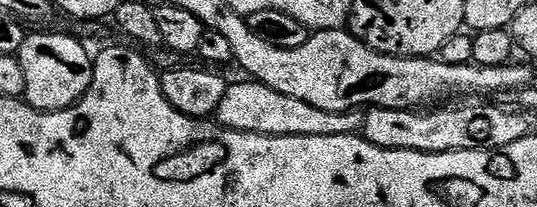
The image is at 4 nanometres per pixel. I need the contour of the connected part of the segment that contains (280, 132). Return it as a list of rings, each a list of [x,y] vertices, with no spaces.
[[[243,80],[237,85],[236,82],[229,84],[226,95],[222,95],[222,101],[216,107],[215,120],[226,129],[271,137],[321,137],[361,132],[364,113],[360,109],[349,109],[347,113],[322,111],[318,107],[310,107],[310,103],[302,103],[302,99],[290,99],[290,95],[282,95],[257,81]]]

